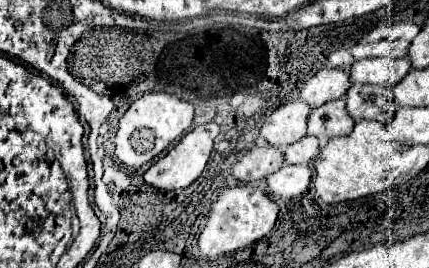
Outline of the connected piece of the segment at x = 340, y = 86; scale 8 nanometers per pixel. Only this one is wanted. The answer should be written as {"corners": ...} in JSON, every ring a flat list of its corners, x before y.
{"corners":[[325,67,307,81,307,85,301,89,301,99,311,109,315,109,327,101,343,97,349,87,351,87,351,81,345,69]]}

